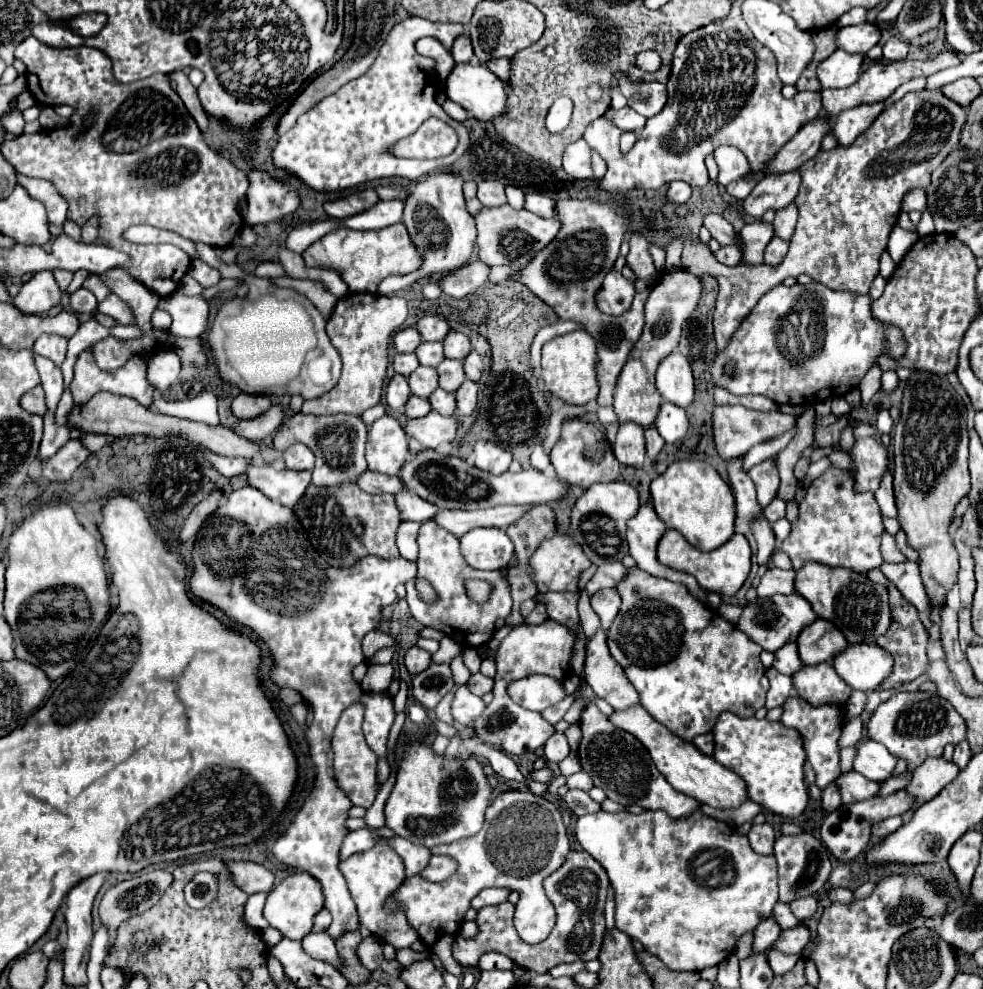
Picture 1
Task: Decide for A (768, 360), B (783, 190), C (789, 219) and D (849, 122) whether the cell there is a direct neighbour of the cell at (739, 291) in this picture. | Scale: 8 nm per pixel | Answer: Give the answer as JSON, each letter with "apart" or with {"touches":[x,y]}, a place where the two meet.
{"A":{"touches":[747,314]},"B":{"touches":[799,184]},"C":{"touches":[797,219]},"D":{"touches":[863,132]}}

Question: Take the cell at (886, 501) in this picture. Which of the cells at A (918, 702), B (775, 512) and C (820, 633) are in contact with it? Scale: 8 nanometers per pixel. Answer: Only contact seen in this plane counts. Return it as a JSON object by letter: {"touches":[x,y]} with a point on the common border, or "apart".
{"A":"apart","B":"apart","C":"apart"}

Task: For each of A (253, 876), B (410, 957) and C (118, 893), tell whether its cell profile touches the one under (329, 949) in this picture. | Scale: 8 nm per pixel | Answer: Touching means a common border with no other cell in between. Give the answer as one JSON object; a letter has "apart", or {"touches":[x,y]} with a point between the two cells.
{"A":"apart","B":"apart","C":"apart"}

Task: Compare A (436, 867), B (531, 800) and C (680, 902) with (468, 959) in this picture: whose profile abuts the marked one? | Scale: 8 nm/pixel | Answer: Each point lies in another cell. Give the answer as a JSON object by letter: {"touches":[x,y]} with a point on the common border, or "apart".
{"A":"apart","B":{"touches":[549,900]},"C":{"touches":[596,860]}}

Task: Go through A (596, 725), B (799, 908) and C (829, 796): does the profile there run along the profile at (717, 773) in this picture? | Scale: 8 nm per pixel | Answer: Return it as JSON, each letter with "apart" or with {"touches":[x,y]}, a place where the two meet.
{"A":{"touches":[654,762]},"B":"apart","C":"apart"}

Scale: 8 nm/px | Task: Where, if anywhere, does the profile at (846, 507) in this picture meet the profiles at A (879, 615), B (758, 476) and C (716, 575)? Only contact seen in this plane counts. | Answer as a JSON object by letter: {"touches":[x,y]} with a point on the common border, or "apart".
{"A":{"touches":[832,565]},"B":"apart","C":"apart"}

